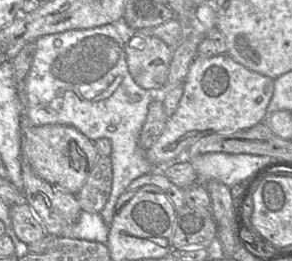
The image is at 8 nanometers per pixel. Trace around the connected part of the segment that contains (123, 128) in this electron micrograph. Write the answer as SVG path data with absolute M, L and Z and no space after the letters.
M115 24L68 30L42 36L35 41L34 58L24 80L25 116L33 126L69 125L78 129L92 142L101 138L111 141L112 189L100 211L110 227L119 197L137 178L154 171L139 145L151 101L156 93L138 86L131 77L125 42Z

